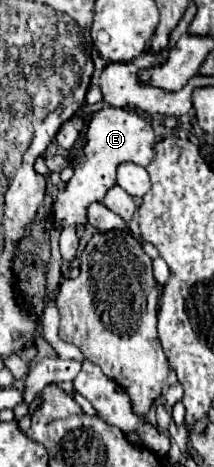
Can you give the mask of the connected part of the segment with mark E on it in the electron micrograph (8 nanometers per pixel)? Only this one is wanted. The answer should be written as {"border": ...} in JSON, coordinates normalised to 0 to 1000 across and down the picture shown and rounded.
{"border":[[[486,229],[458,242],[439,242],[411,289],[402,289],[402,315],[383,332],[355,345],[346,375],[308,392],[299,409],[271,413],[262,435],[243,443],[252,456],[252,482],[402,482],[402,448],[439,430],[477,430],[495,409],[542,396],[542,362],[561,349],[645,349],[682,358],[720,340],[720,306],[729,293],[710,285],[710,268],[664,255],[645,242],[617,242],[570,229]]]}

